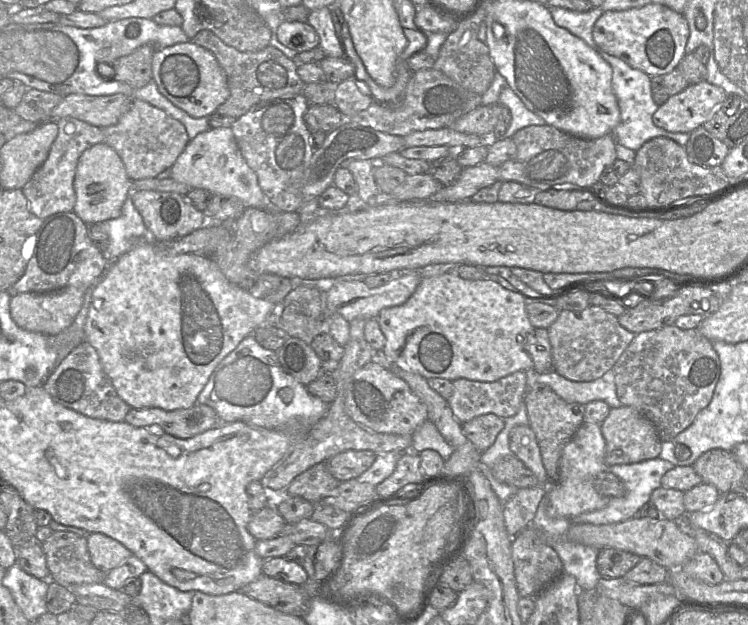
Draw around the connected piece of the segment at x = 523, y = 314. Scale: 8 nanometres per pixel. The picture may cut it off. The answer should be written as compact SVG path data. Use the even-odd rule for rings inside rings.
M454 271L423 277L405 303L382 309L376 320L385 337L384 355L426 380L443 378L453 382L463 378L494 382L514 372L526 372L534 368L528 348L536 328L529 321L526 298L520 292L509 291L490 279L465 280Z

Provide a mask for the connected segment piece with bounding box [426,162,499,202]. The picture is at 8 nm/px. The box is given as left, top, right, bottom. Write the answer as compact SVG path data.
M486 162L473 167L463 168L459 178L449 186L442 186L437 194L426 201L462 202L469 199L480 189L499 181L499 169Z

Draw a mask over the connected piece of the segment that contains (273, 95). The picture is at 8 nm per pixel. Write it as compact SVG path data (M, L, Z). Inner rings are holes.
M210 30L199 31L190 41L209 50L227 76L229 97L216 113L238 119L261 101L291 98L305 88L306 84L297 73L297 63L272 45L256 52L241 52L225 44Z

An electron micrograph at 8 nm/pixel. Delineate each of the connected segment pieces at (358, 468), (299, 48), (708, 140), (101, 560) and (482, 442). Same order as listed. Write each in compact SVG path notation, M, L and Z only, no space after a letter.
M348 450L335 455L328 463L331 475L340 483L357 479L368 470L376 459L376 454L368 450Z
M283 21L277 29L278 40L297 53L319 46L320 38L308 22Z
M700 126L689 133L685 150L691 162L703 167L714 167L721 166L730 148Z
M91 533L86 540L92 563L105 573L133 554L119 541L101 533Z
M485 414L462 424L462 431L476 449L482 453L494 444L504 427L503 418L495 414Z

